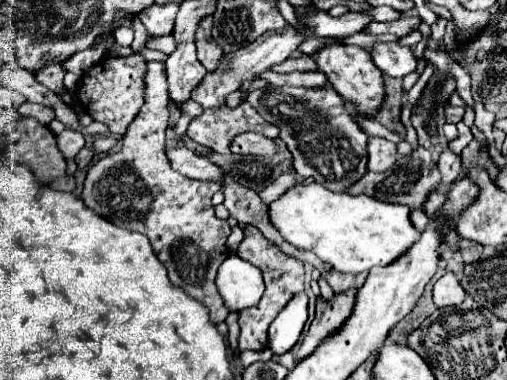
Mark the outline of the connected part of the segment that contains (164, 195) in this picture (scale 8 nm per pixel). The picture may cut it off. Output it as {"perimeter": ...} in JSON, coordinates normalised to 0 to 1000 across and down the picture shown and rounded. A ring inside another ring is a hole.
{"perimeter":[[[292,166],[288,197],[288,245],[284,245],[284,276],[272,297],[272,308],[260,318],[249,361],[245,361],[245,387],[237,403],[209,408],[193,429],[185,429],[166,471],[166,497],[162,497],[162,529],[174,550],[189,555],[197,571],[213,576],[217,587],[284,613],[296,629],[296,645],[312,682],[327,697],[331,729],[343,750],[359,755],[367,771],[375,771],[383,787],[398,792],[414,813],[414,845],[418,850],[438,850],[454,813],[446,813],[442,787],[434,782],[422,729],[434,703],[434,692],[450,676],[446,655],[446,629],[454,618],[454,592],[422,566],[422,539],[418,539],[418,513],[434,497],[430,482],[422,476],[391,476],[375,471],[335,439],[331,413],[323,408],[323,345],[331,334],[331,218],[327,218],[327,176],[320,166]]]}

